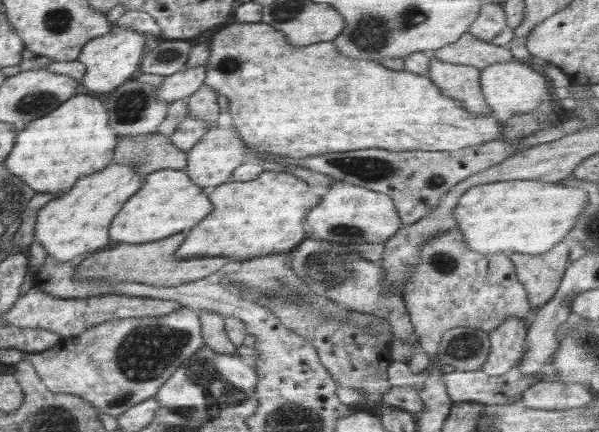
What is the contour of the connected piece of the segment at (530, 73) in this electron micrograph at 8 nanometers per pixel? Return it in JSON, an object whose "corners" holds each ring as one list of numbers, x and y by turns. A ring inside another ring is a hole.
{"corners":[[517,59,505,63,495,63,480,70,481,91,487,105,492,108,502,122,506,122,515,113,535,111,543,100,552,98,549,78,533,70,527,62]]}

